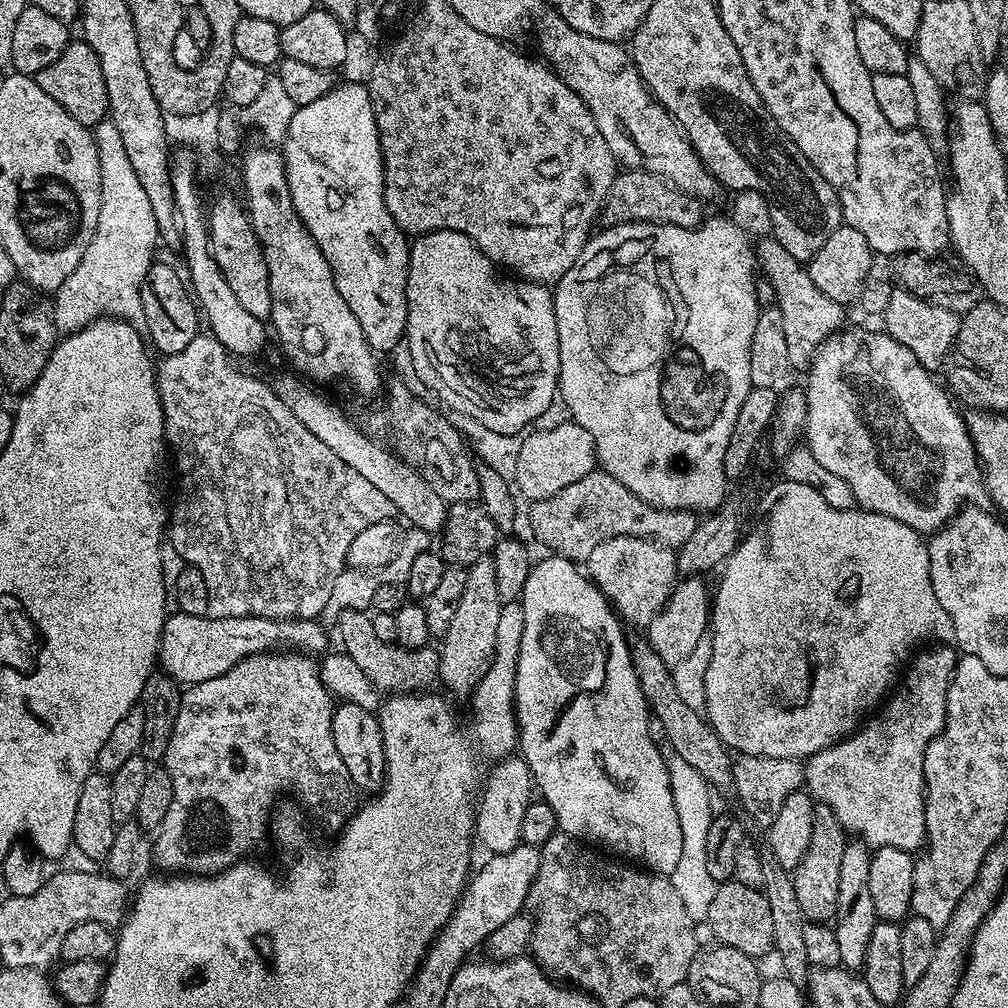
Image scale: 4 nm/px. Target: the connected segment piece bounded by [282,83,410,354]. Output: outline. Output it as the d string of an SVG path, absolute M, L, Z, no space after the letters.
M337 83L322 98L314 98L306 106L296 108L282 141L282 155L286 182L290 186L290 198L294 198L294 210L306 226L306 230L318 242L318 250L330 262L334 286L354 310L354 318L362 322L362 334L372 351L391 353L408 330L408 253L409 237L390 218L384 201L384 159L378 138L378 126L370 102L370 94L363 83Z

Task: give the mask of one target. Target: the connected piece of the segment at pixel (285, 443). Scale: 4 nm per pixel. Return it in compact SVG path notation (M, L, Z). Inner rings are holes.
M198 334L186 350L178 350L178 354L164 356L156 368L156 389L162 402L164 415L164 438L170 449L170 456L176 459L176 500L170 504L170 543L185 565L202 570L202 578L206 578L208 591L208 615L214 618L242 618L243 616L261 616L275 620L314 620L325 611L330 602L330 594L336 580L341 579L345 571L350 542L366 526L374 526L374 522L392 520L394 509L390 498L377 490L358 470L350 470L330 446L318 442L310 430L302 424L296 415L276 397L276 391L267 383L255 380L236 369L237 361L230 355L229 349L218 342L211 334Z

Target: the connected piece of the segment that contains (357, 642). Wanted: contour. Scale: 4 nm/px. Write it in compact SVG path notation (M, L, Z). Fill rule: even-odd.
M349 610L340 613L335 621L340 631L340 640L344 643L347 659L366 674L366 678L381 694L408 694L413 690L420 690L423 684L437 679L437 668L440 665L440 654L435 647L401 648L393 642L387 644L374 634L372 616L364 610Z

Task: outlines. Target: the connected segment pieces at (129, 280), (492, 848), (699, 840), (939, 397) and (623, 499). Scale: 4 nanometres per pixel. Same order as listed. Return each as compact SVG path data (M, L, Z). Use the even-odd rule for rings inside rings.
M105 118L96 125L94 135L100 167L98 226L94 238L90 238L90 246L86 246L86 254L82 254L82 262L78 262L74 274L54 293L52 309L56 331L60 334L79 332L97 318L115 318L139 325L144 319L140 287L154 263L152 255L160 240L150 198L146 198L138 174L134 174L134 165L118 135L118 126Z
M513 754L497 760L491 765L492 773L487 773L486 783L478 796L478 807L474 812L474 836L489 853L509 852L522 843L522 818L526 806L534 799L532 775L523 756Z
M674 755L668 759L668 773L671 776L671 793L674 794L675 810L678 813L679 825L682 829L682 855L678 858L678 865L668 877L682 898L682 904L686 912L690 914L694 922L702 922L707 919L710 905L714 902L714 894L718 882L710 877L706 867L706 839L710 830L710 822L714 815L711 786L699 772L689 766L685 760Z
M845 327L841 331L832 333L825 340L824 345L816 351L816 357L812 359L806 375L808 375L808 384L806 383L804 393L808 403L808 413L806 414L803 435L806 447L810 450L810 454L814 454L814 458L818 458L818 466L830 470L830 474L842 478L842 482L846 482L846 486L850 486L853 501L861 509L886 514L890 518L910 526L915 532L935 534L965 506L971 505L973 502L980 502L980 499L982 501L985 499L984 474L980 466L980 460L976 457L976 447L970 438L968 425L962 412L960 416L959 410L961 411L961 409L957 407L953 397L945 391L942 384L942 389L940 389L939 382L935 380L937 377L926 371L918 362L918 358L914 358L914 354L910 354L910 350L906 350L906 346L899 344L893 336L889 336L883 330L871 332L868 328Z
M593 470L586 474L586 478L578 478L578 482L566 486L566 490L560 490L545 500L535 501L531 508L528 524L533 534L548 547L549 553L564 556L573 562L587 562L594 546L606 542L606 538L619 536L651 540L653 544L678 550L693 537L698 527L697 513L683 510L671 512L650 506L603 470Z

